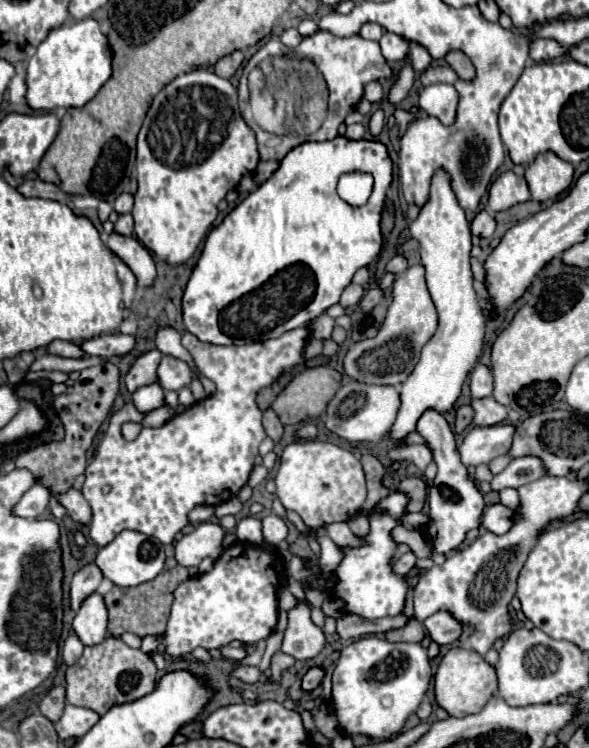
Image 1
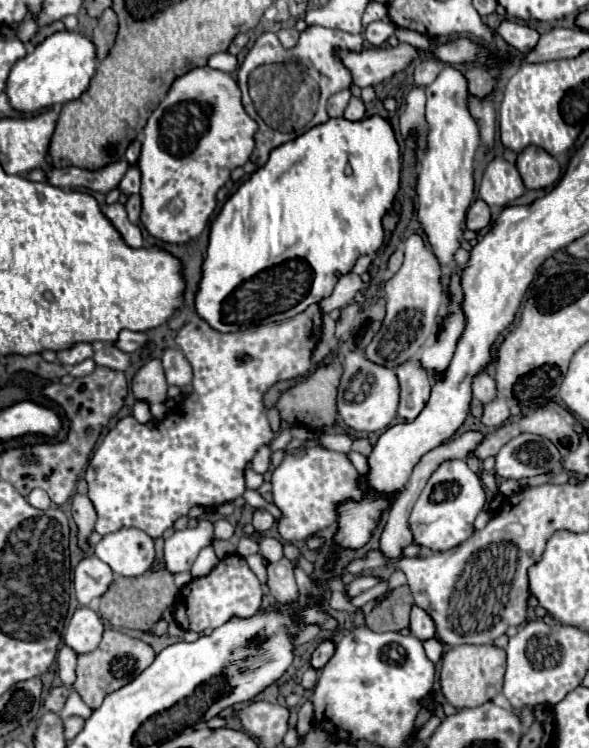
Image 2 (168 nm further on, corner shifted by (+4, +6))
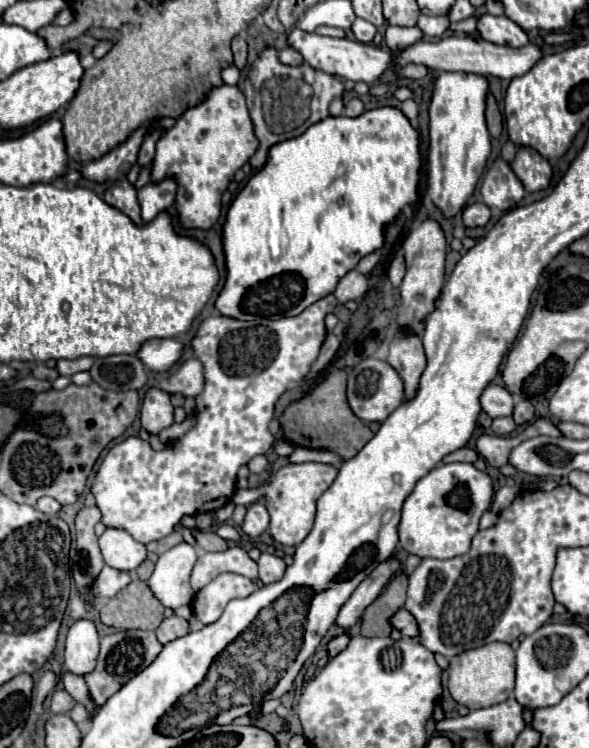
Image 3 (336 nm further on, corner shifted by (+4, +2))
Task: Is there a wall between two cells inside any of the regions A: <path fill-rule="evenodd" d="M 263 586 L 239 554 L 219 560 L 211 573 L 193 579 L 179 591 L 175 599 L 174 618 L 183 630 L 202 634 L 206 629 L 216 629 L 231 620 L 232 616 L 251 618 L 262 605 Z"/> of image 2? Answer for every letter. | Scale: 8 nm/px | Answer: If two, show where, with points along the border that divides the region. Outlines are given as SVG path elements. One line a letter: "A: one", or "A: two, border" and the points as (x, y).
A: one

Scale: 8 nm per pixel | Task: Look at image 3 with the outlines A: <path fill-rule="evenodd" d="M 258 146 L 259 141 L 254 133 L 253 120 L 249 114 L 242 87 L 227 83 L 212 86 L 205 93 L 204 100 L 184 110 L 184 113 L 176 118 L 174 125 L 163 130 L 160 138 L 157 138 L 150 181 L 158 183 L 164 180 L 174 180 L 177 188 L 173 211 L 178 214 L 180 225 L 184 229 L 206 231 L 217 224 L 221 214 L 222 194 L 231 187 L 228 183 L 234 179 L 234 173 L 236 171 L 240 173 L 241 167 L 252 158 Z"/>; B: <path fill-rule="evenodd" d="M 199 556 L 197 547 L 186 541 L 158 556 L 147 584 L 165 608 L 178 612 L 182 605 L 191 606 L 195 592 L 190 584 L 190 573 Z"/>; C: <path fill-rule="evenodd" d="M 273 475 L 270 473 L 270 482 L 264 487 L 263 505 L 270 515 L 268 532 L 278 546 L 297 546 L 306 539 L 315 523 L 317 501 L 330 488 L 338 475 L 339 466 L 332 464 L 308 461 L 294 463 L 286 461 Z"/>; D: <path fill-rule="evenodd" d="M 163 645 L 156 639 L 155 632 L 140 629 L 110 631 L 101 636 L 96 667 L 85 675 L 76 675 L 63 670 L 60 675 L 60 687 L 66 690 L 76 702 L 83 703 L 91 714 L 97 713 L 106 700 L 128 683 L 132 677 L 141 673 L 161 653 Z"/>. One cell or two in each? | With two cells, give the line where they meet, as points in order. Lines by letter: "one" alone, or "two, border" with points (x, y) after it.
A: one
B: one
C: one
D: two, border (83, 676), (89, 699), (97, 709)

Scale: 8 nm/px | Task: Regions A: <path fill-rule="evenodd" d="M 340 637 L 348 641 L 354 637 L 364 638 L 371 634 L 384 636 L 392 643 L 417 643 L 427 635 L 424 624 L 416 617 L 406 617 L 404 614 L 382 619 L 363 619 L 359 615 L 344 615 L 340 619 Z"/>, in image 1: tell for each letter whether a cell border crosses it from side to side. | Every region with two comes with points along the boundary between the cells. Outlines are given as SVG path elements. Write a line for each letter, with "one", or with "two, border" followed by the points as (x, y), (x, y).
A: two, border (409, 619), (404, 626), (388, 630), (382, 635)

